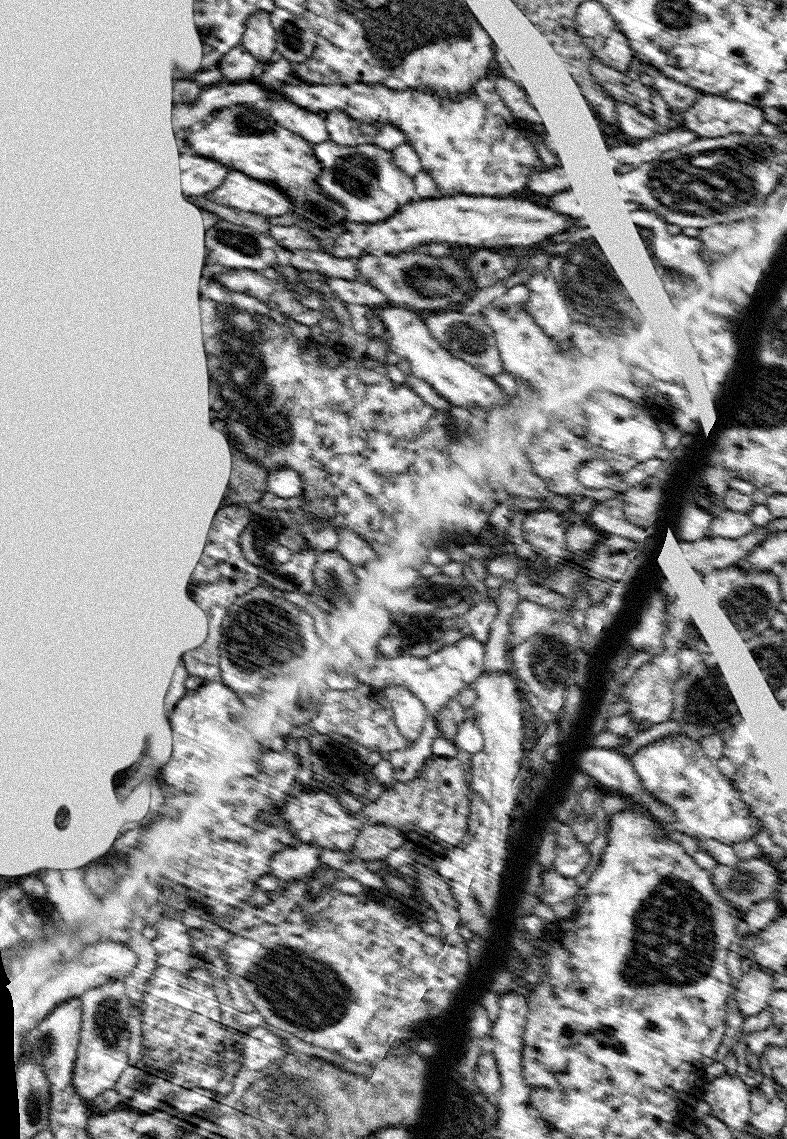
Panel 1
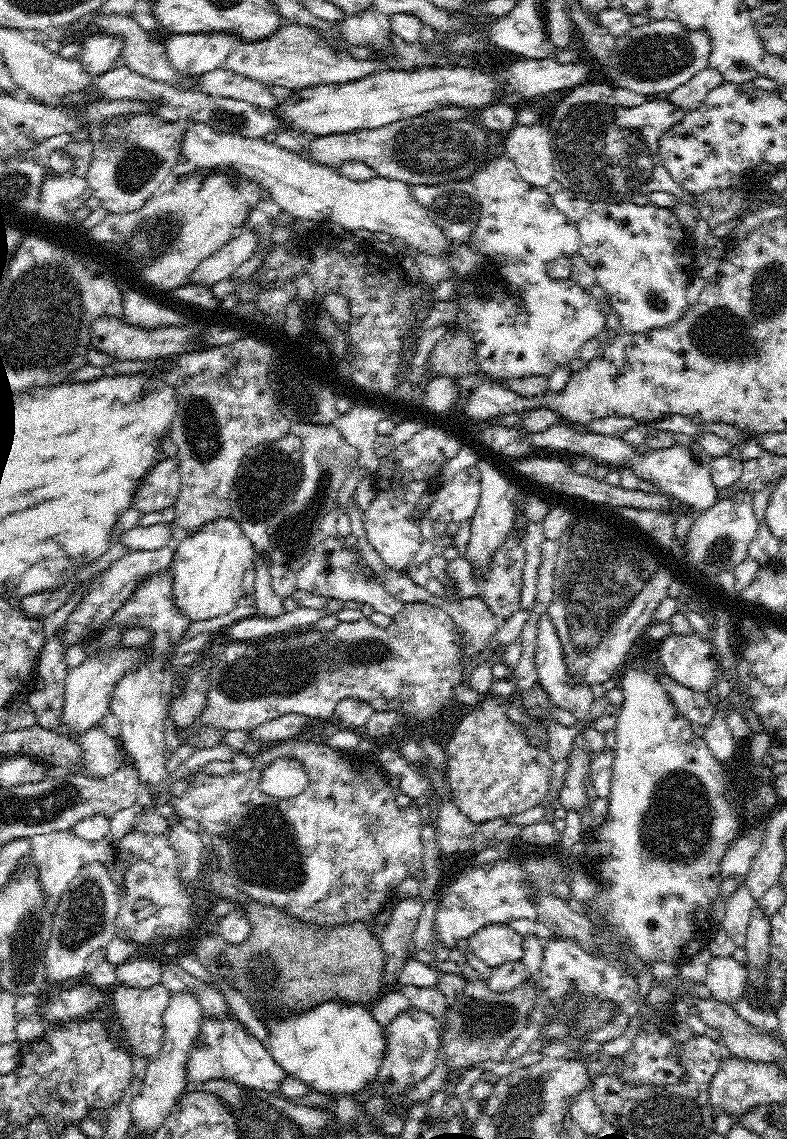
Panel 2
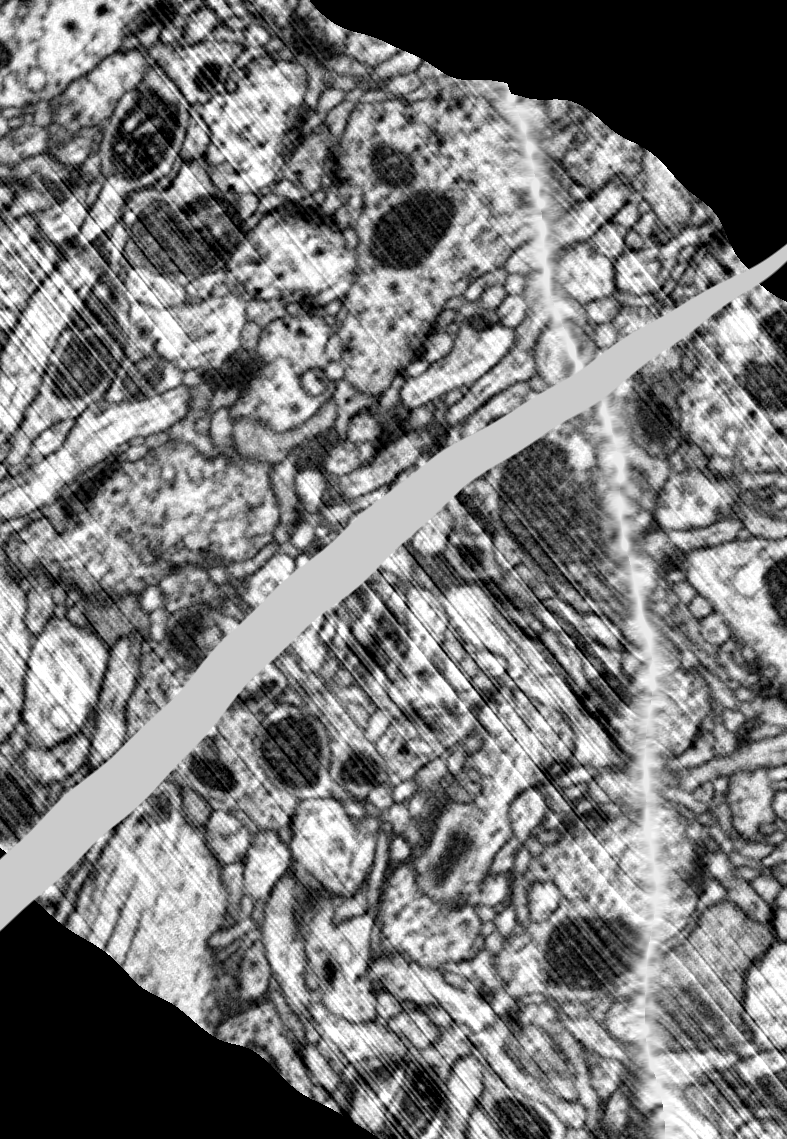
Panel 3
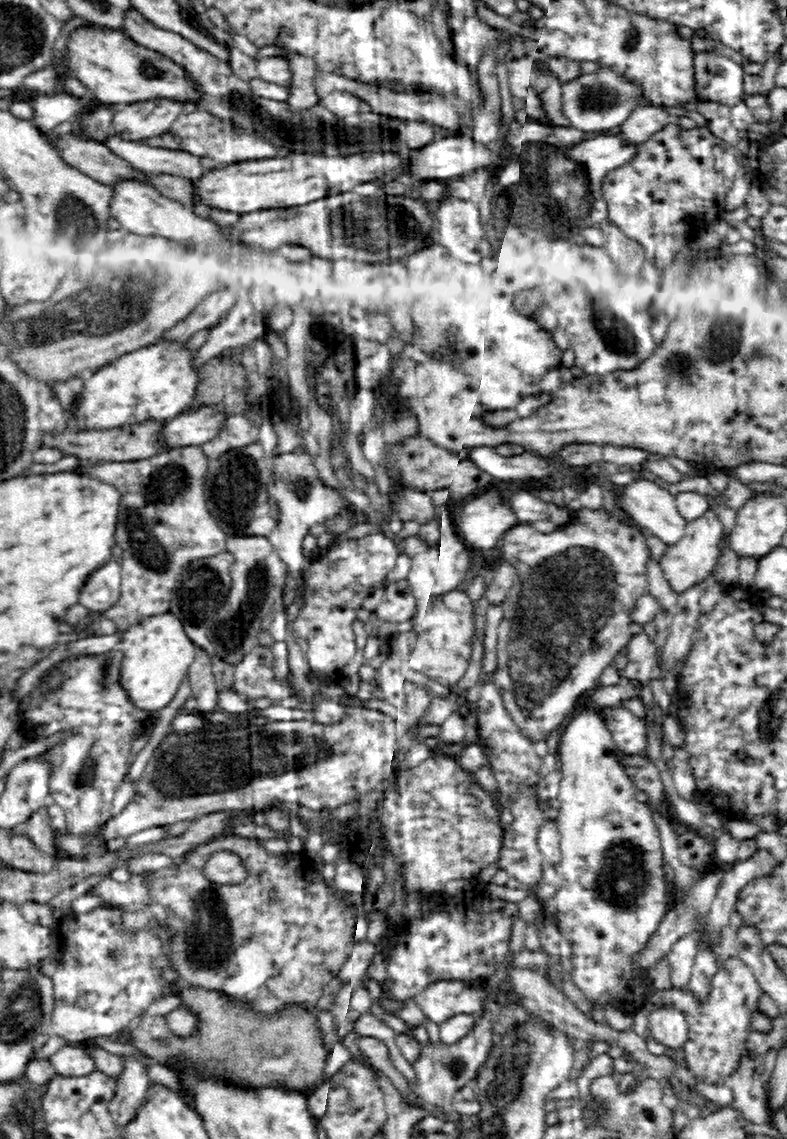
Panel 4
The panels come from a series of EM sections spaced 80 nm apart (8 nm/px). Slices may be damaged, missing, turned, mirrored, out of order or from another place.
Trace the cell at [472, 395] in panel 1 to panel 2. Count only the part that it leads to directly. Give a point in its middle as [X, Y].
[309, 192]

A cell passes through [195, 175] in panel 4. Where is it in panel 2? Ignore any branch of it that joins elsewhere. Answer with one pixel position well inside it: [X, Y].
[217, 83]

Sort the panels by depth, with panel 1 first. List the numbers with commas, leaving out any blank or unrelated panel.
1, 3, 2, 4

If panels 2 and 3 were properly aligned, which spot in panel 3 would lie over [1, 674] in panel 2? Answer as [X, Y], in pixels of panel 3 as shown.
[282, 1059]

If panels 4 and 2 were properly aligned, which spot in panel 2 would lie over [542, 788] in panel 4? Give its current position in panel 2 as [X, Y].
[597, 721]

